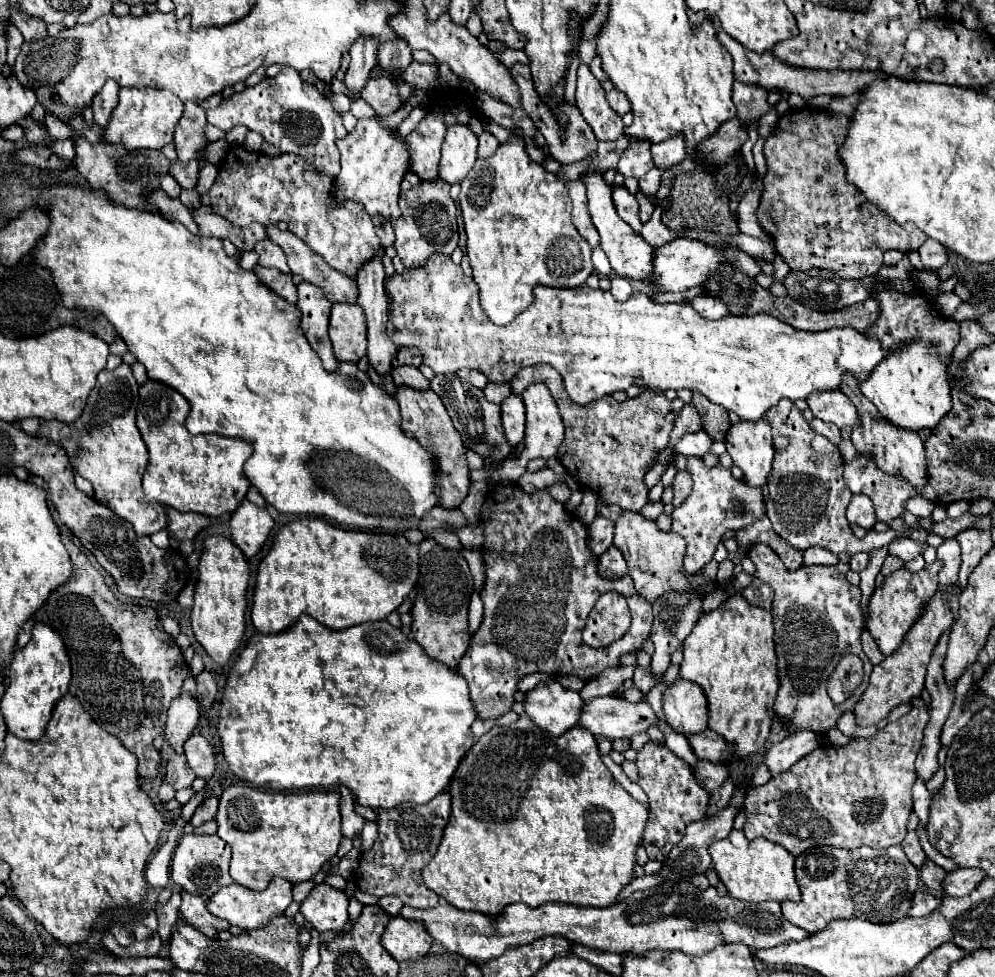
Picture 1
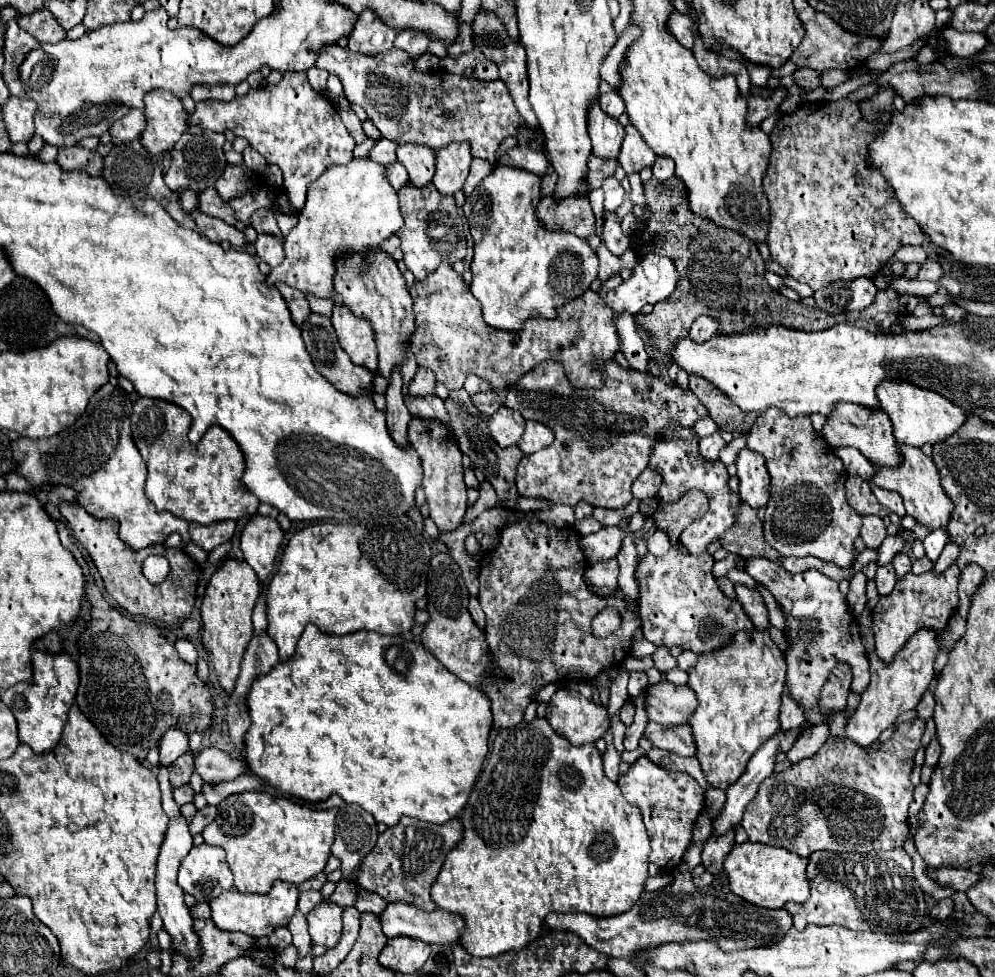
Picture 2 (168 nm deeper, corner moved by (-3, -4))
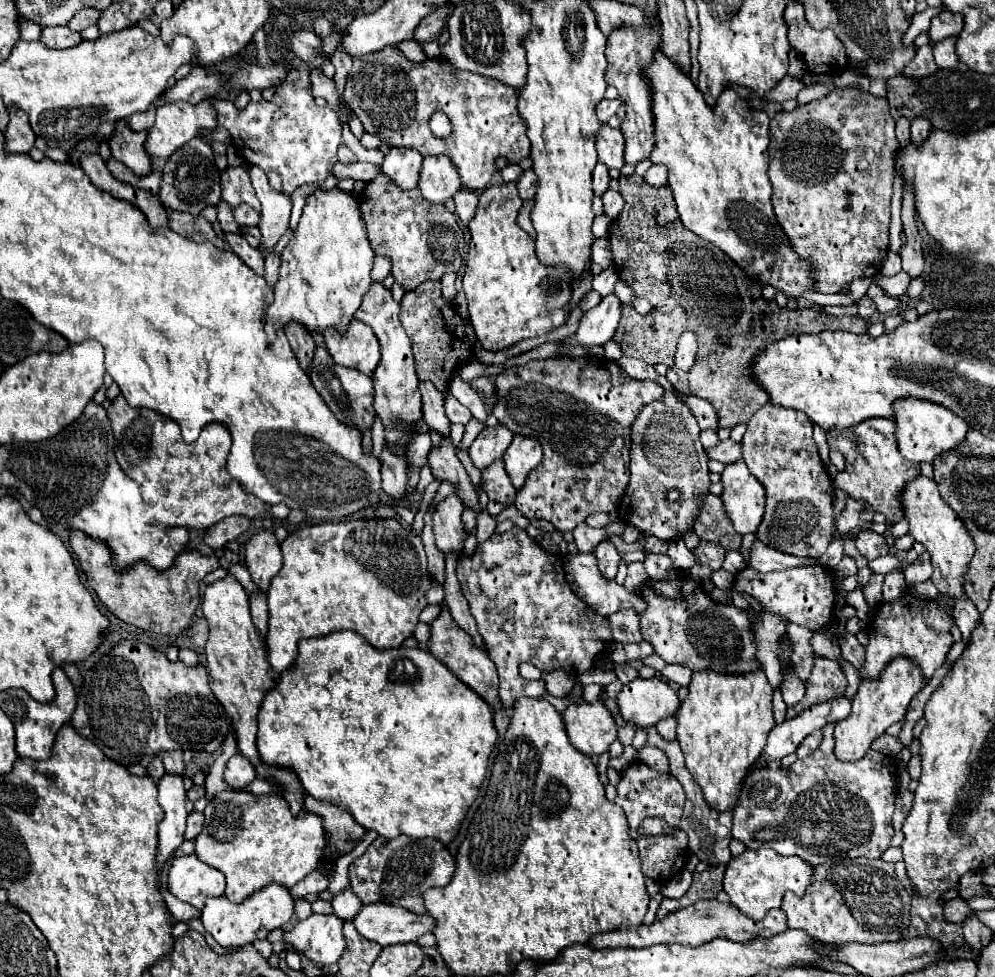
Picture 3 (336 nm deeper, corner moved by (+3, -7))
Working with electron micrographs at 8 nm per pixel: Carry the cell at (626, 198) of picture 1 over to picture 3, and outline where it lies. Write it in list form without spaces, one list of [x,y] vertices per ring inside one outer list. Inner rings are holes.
[[[597,163],[593,169],[593,191],[595,195],[603,195],[609,189],[609,169],[603,163]]]

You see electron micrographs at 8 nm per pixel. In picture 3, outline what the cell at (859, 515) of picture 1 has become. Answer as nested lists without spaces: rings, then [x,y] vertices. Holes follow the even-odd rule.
[[[861,531],[855,539],[855,545],[867,561],[873,561],[873,559],[889,553],[889,545],[887,545],[885,537],[879,533],[873,533],[873,531]]]

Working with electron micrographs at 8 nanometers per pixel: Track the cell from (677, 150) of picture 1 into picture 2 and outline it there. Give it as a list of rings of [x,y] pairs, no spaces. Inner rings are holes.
[[[657,156],[657,160],[655,160],[655,164],[651,166],[651,170],[653,170],[653,176],[655,176],[657,180],[669,180],[669,178],[673,178],[673,174],[675,174],[673,160],[669,160],[667,156]]]

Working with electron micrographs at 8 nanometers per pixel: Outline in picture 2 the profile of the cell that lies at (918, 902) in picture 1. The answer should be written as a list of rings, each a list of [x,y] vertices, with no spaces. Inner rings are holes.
[[[945,898],[931,908],[931,920],[945,920],[953,912],[953,900]]]

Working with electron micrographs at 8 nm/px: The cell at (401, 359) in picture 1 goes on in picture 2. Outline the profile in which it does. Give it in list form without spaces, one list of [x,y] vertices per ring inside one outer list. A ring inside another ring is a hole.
[[[417,368],[411,384],[409,384],[409,394],[411,396],[427,396],[427,394],[433,394],[433,388],[435,388],[435,382],[437,378],[433,376],[433,372],[429,372],[427,368]]]

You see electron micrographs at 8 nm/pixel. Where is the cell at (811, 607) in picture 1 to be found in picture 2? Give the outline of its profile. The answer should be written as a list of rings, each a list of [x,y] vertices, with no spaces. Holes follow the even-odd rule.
[[[749,558],[745,572],[753,576],[753,580],[765,584],[775,600],[781,606],[781,612],[785,616],[785,640],[789,644],[789,652],[785,652],[787,662],[787,688],[791,700],[805,710],[819,712],[823,716],[833,716],[835,712],[829,712],[819,706],[821,688],[825,680],[831,674],[831,668],[835,668],[839,662],[847,662],[853,666],[853,692],[863,694],[869,686],[869,660],[865,656],[865,648],[861,642],[859,626],[849,612],[845,596],[839,592],[839,586],[833,578],[817,572],[807,570],[801,574],[789,574],[781,564],[771,562],[767,558]]]

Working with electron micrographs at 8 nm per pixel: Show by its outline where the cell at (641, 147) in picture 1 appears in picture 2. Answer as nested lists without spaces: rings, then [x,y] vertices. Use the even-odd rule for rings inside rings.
[[[627,124],[625,128],[625,140],[617,160],[627,174],[641,172],[655,162],[655,152],[649,148],[649,144],[645,144],[645,140],[641,140],[641,134],[637,128],[633,128],[633,124]]]

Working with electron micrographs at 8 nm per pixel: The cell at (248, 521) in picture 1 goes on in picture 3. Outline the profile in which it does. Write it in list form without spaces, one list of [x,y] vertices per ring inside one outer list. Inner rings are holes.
[[[261,531],[251,537],[251,541],[245,547],[245,563],[253,583],[265,593],[275,573],[283,567],[279,541],[271,531]]]

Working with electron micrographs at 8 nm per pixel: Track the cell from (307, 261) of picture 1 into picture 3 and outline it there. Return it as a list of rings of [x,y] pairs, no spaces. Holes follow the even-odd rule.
[[[241,203],[239,207],[235,207],[233,213],[235,213],[235,221],[241,227],[247,227],[249,229],[249,227],[257,227],[257,223],[259,223],[259,213],[253,207],[245,205],[245,203]]]

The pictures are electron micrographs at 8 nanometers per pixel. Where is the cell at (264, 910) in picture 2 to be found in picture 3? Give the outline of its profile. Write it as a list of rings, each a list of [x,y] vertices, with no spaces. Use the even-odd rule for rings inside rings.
[[[273,883],[255,891],[255,895],[251,895],[251,899],[245,899],[243,903],[231,903],[225,897],[207,899],[201,911],[201,921],[205,925],[205,931],[221,947],[243,947],[257,939],[267,939],[267,935],[273,929],[279,929],[285,923],[289,923],[291,915],[293,915],[293,897],[283,885]]]

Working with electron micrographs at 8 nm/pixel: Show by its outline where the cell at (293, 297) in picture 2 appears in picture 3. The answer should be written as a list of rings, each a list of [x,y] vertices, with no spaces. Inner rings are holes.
[[[289,323],[285,327],[285,335],[289,339],[289,345],[297,357],[297,361],[301,363],[301,369],[307,373],[307,367],[311,365],[313,359],[313,351],[315,351],[315,341],[309,335],[307,329],[303,329],[299,323]]]

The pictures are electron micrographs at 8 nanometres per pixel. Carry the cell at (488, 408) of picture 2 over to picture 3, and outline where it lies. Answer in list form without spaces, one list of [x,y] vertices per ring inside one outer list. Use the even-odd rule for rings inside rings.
[[[453,395],[445,397],[445,413],[449,417],[451,423],[467,423],[471,419],[471,411],[467,407],[463,407]]]

